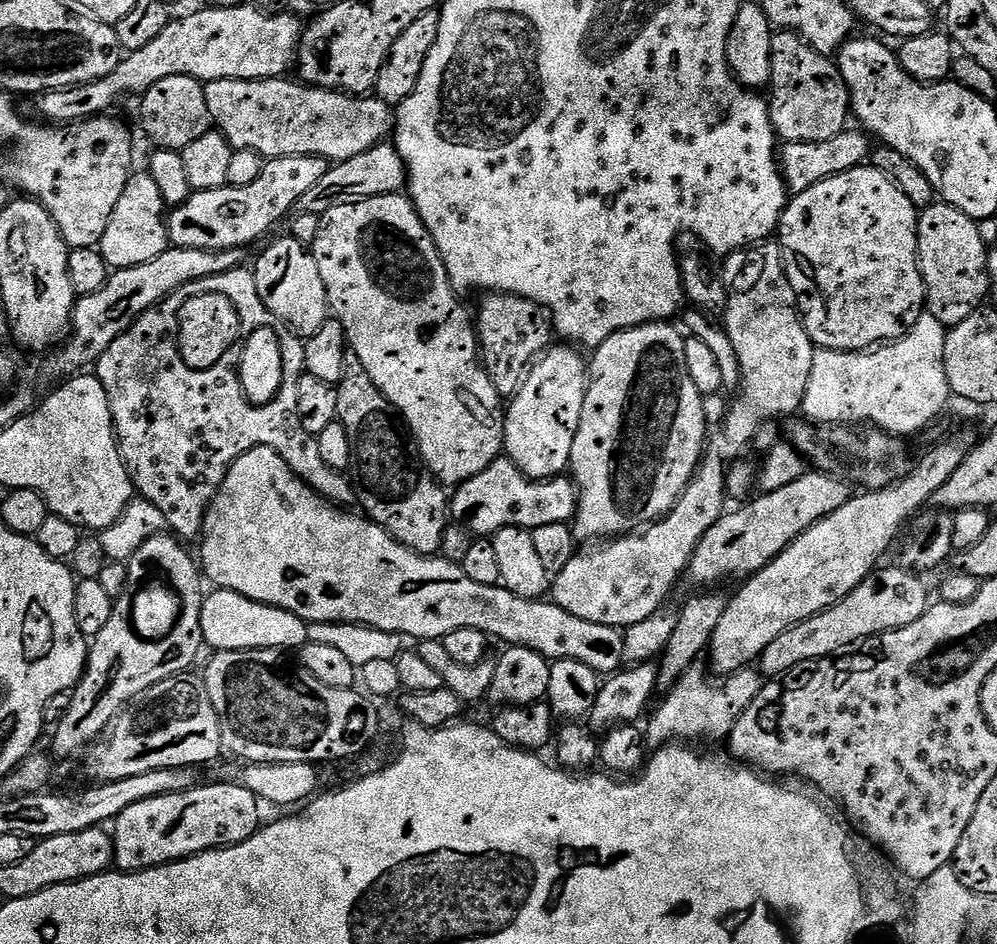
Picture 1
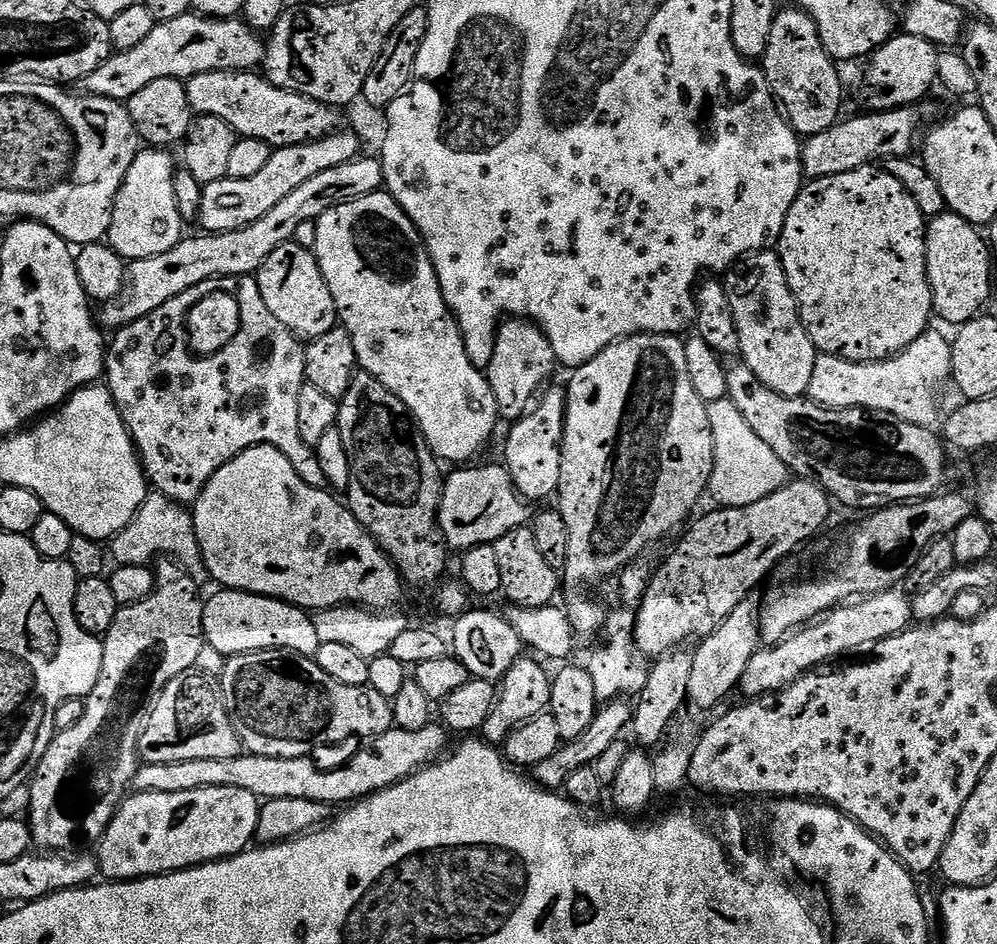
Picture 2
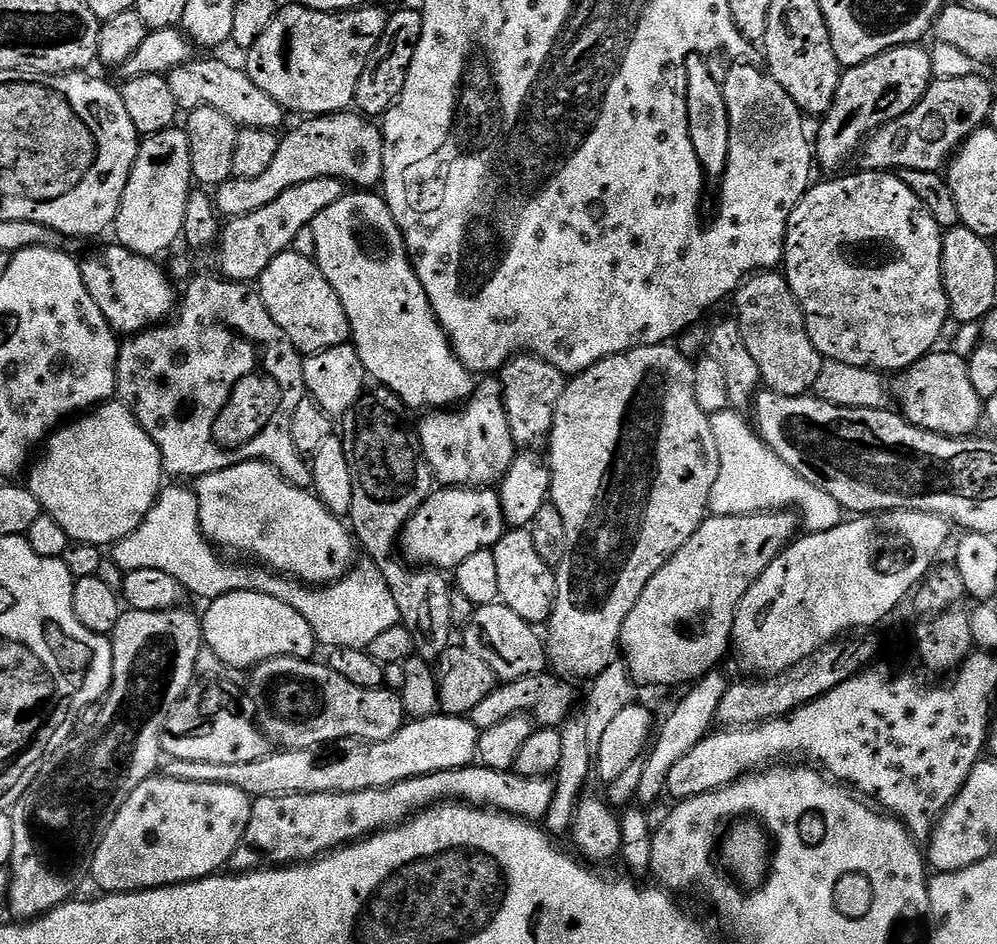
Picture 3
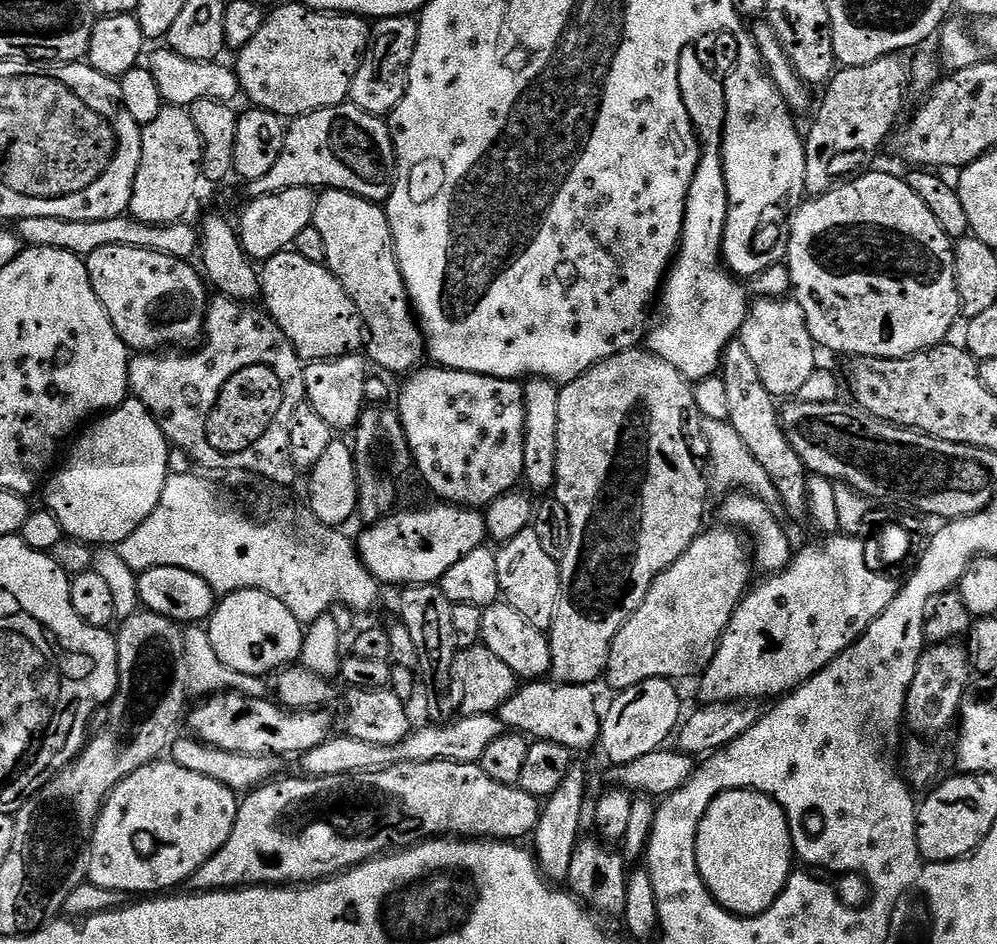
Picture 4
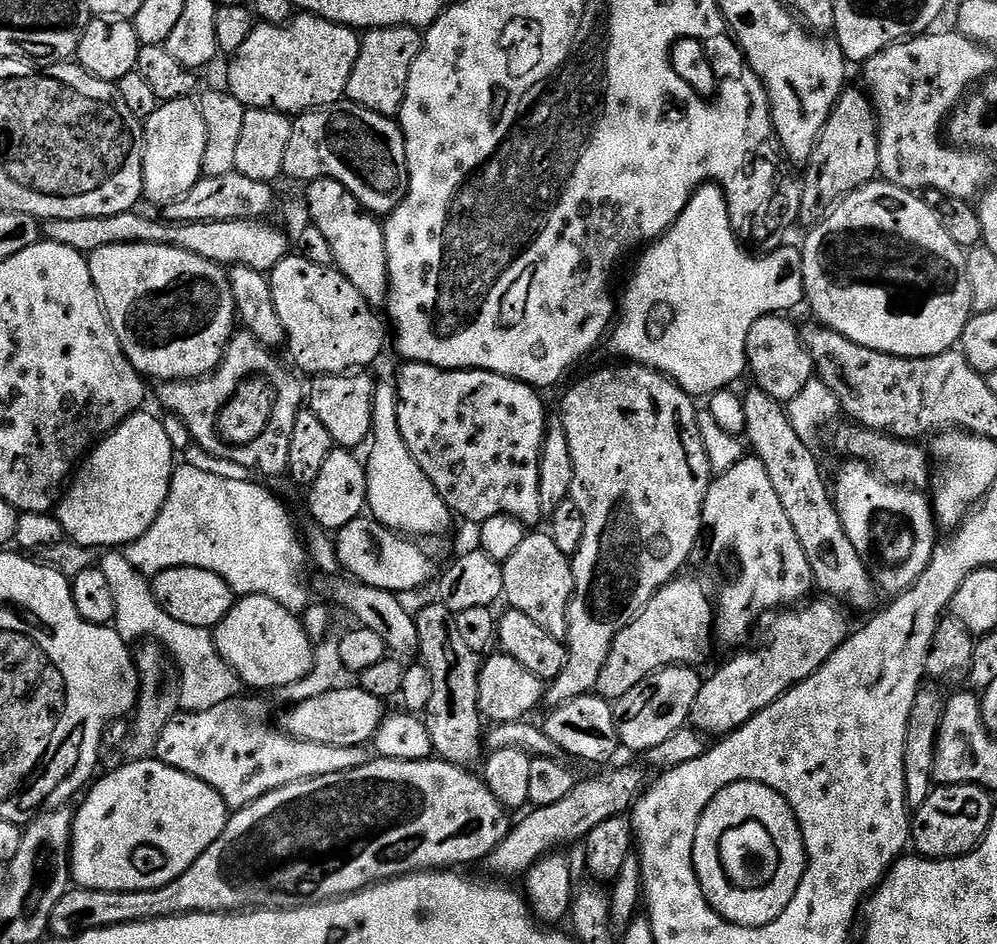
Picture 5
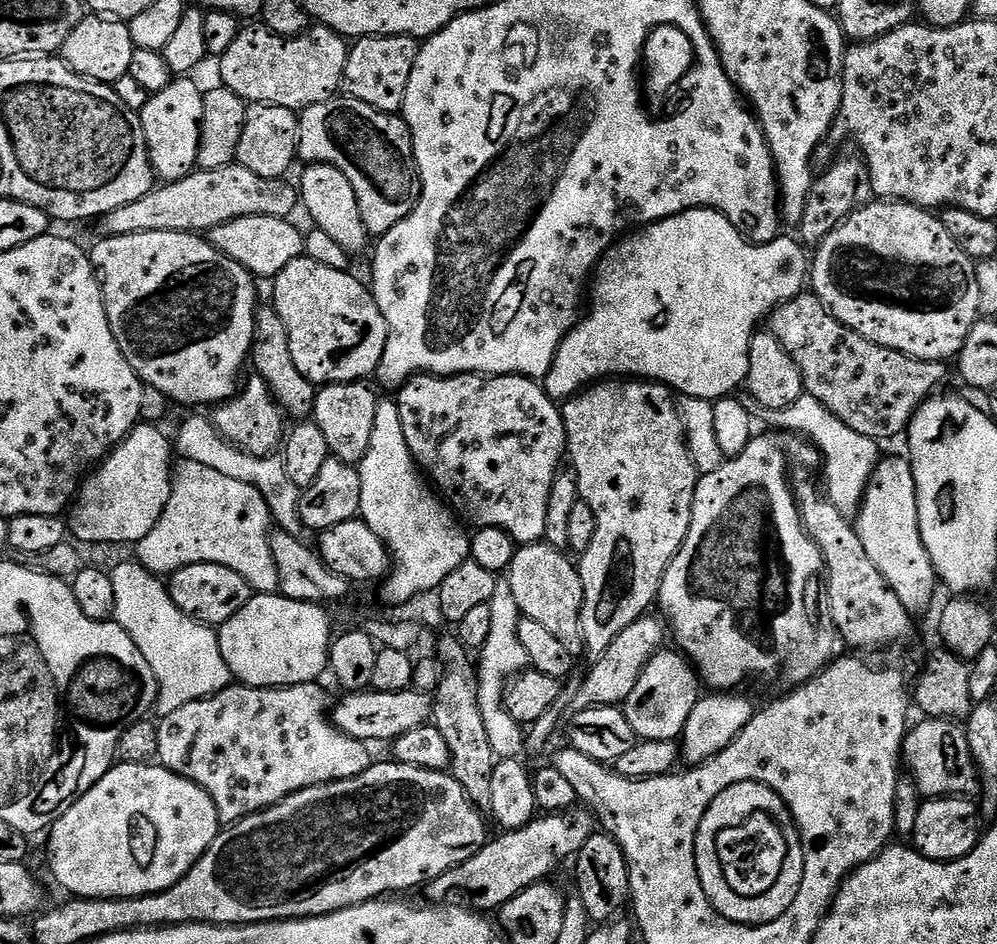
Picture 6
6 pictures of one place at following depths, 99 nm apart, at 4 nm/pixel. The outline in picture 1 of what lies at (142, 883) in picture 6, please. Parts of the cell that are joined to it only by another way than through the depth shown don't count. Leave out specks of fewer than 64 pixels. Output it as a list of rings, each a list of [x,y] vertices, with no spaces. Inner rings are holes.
[[[235,782],[203,784],[178,794],[146,798],[146,802],[134,802],[134,806],[122,810],[122,814],[114,821],[112,832],[116,851],[115,867],[122,872],[145,872],[148,868],[172,864],[175,860],[186,859],[187,856],[197,856],[199,852],[211,852],[214,848],[233,848],[260,831],[262,804],[254,793]]]

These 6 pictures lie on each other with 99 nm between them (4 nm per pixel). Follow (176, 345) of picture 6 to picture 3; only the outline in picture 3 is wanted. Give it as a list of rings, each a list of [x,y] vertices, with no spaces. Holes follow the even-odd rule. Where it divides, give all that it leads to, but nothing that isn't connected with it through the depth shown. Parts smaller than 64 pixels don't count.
[[[112,242],[109,248],[100,248],[93,256],[82,260],[80,273],[86,282],[86,290],[90,290],[90,298],[94,298],[98,310],[102,310],[102,314],[117,333],[145,332],[147,328],[155,328],[157,324],[167,321],[173,315],[178,304],[178,288],[176,292],[175,286],[172,285],[173,277],[165,269],[164,273],[156,263],[155,259],[134,254],[118,242]]]

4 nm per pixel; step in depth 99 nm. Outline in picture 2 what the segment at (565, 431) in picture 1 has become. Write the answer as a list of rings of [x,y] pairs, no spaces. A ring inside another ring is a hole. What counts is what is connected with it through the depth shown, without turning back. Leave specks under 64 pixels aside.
[[[552,386],[537,399],[531,412],[521,420],[515,421],[508,432],[508,441],[504,444],[503,463],[506,465],[510,478],[514,482],[516,491],[525,501],[544,500],[547,496],[555,497],[560,490],[560,475],[562,474],[562,438],[564,437],[564,411],[568,405],[566,392],[563,387]]]

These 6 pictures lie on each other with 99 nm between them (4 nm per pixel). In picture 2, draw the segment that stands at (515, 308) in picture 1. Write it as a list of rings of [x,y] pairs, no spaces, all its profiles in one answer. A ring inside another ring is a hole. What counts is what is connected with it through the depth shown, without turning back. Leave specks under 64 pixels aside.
[[[505,318],[496,329],[494,354],[490,358],[486,375],[496,399],[496,410],[508,422],[521,420],[531,412],[538,397],[553,383],[552,375],[558,369],[554,346],[537,324],[527,318]]]

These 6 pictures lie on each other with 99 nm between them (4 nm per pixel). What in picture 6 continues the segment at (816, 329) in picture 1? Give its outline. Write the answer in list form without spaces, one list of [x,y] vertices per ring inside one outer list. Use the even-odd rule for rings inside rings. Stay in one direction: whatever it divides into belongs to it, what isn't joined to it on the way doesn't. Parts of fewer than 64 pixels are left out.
[[[877,199],[875,202],[864,205],[857,212],[852,212],[838,225],[822,243],[815,245],[814,255],[810,260],[810,288],[811,291],[827,306],[829,312],[838,322],[842,322],[850,330],[862,334],[870,342],[878,342],[878,346],[886,346],[890,350],[898,350],[907,356],[919,360],[939,360],[948,362],[948,359],[959,357],[962,346],[970,334],[970,330],[981,319],[978,306],[978,278],[976,264],[960,249],[958,242],[950,238],[950,230],[942,226],[939,215],[933,214],[927,208],[920,208],[917,204],[906,204],[903,200]]]

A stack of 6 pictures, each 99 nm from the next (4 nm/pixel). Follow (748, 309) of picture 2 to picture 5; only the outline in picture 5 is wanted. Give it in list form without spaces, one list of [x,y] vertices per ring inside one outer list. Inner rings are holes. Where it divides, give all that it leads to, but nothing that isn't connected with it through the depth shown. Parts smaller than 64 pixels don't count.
[[[784,314],[760,316],[758,322],[750,326],[750,334],[746,338],[747,371],[750,376],[752,372],[756,379],[755,387],[781,402],[797,398],[806,382],[814,377],[812,356],[804,345],[801,329],[795,328],[788,319]]]

